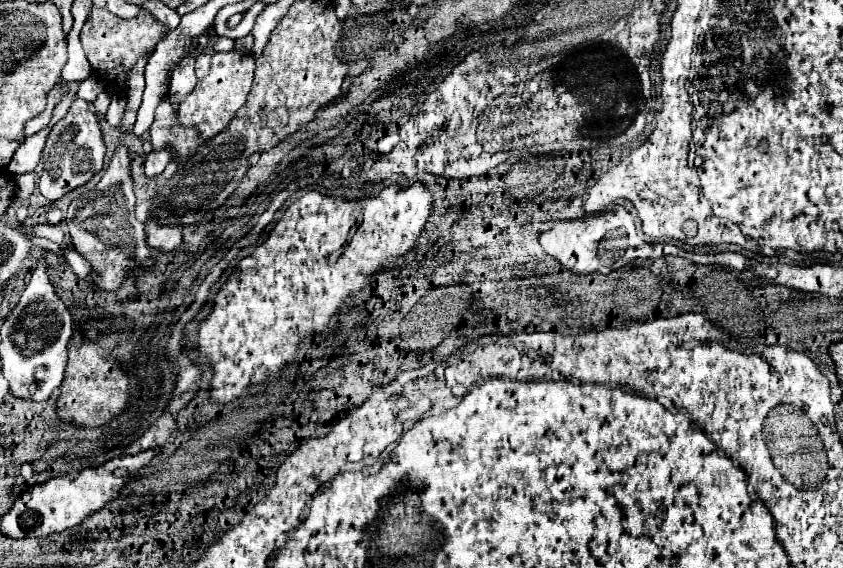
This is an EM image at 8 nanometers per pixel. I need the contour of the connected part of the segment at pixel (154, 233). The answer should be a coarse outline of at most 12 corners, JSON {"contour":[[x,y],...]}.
{"contour":[[146,219],[146,243],[158,251],[180,247],[178,225]]}

